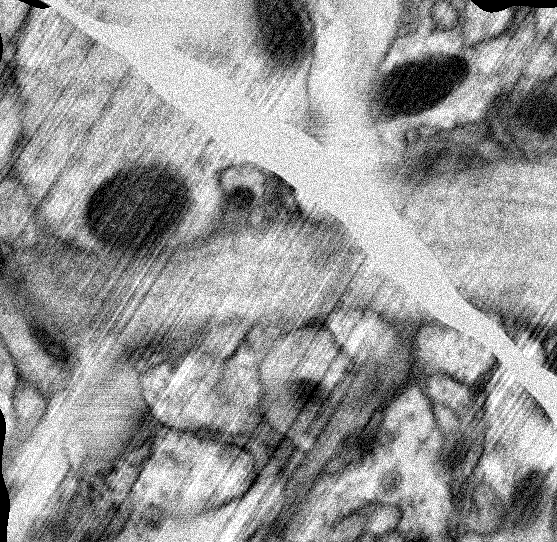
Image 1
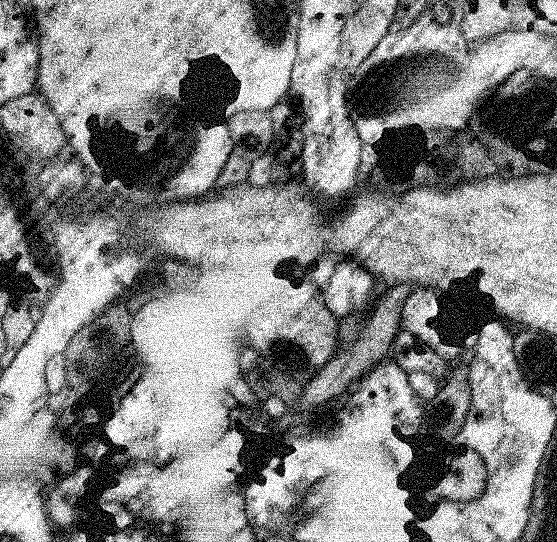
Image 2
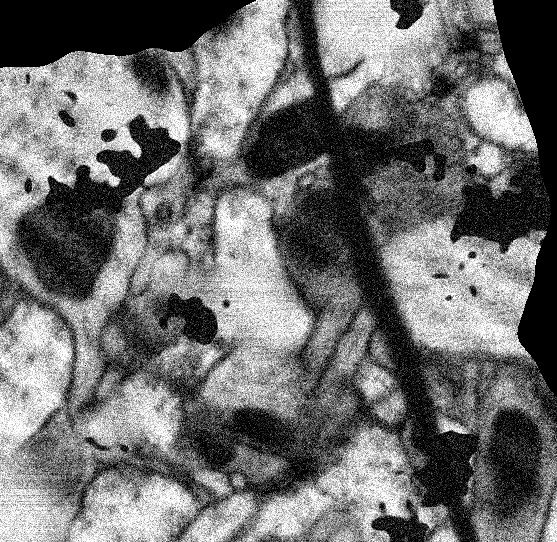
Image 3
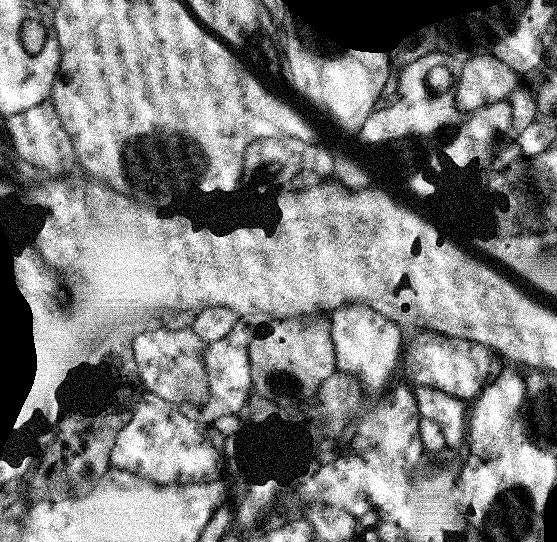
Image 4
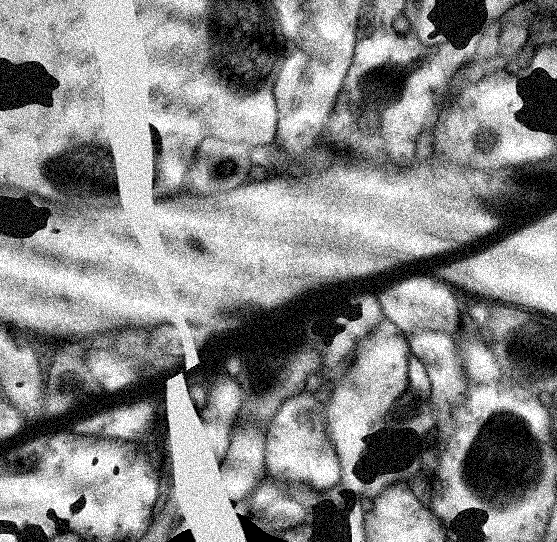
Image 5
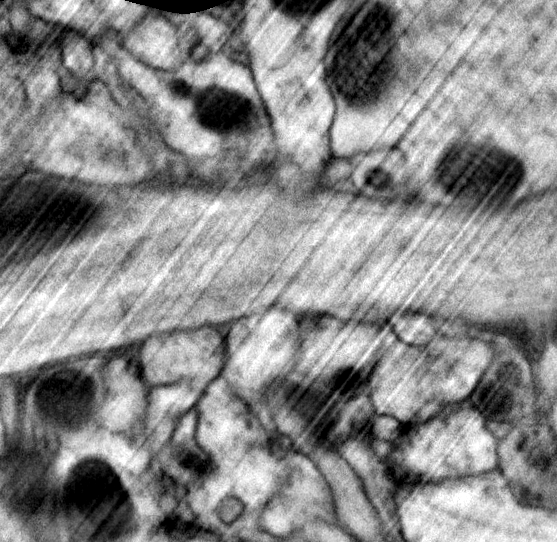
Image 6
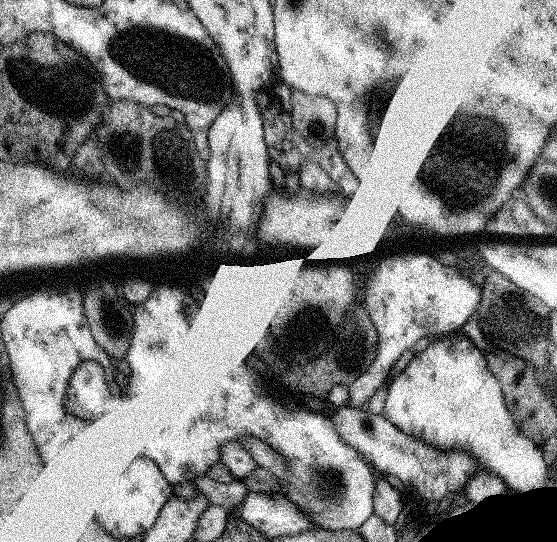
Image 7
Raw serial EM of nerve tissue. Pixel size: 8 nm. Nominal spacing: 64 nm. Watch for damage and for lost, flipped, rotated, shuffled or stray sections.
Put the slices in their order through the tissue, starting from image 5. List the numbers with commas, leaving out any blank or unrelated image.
5, 6, 4, 1, 2, 7, 3

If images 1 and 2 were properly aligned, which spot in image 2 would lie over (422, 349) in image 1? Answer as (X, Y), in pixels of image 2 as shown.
(406, 321)

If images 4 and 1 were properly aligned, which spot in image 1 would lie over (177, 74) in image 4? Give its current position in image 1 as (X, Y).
(138, 111)

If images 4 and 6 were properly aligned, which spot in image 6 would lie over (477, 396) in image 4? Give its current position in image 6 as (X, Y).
(146, 380)

